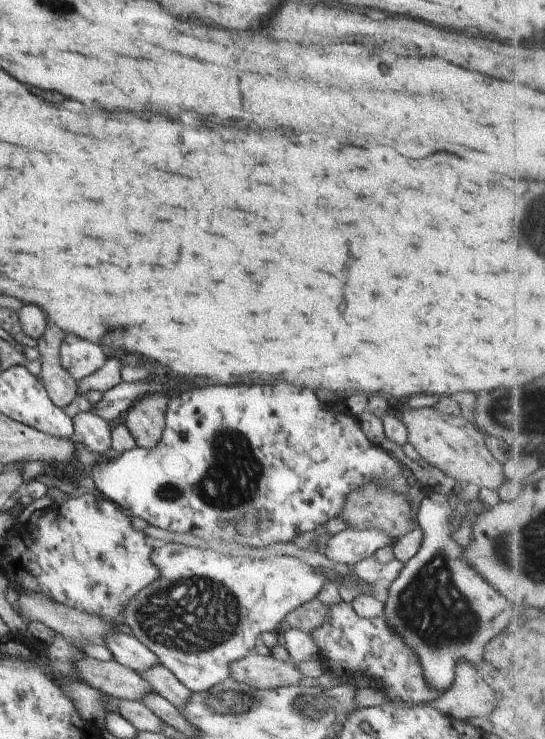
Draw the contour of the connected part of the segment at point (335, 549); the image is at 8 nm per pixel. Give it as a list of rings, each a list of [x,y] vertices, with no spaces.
[[[345,529],[332,536],[322,550],[327,559],[353,566],[361,559],[372,557],[378,549],[390,545],[390,538],[380,529]]]

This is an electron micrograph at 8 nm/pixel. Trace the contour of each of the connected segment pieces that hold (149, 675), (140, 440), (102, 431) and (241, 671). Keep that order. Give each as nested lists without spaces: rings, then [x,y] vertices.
[[[160,663],[153,664],[141,672],[135,672],[141,676],[143,682],[147,682],[154,692],[162,696],[175,708],[183,708],[189,702],[191,691],[187,690],[174,676]]]
[[[160,391],[134,403],[125,413],[124,426],[136,448],[155,447],[164,430],[164,413],[171,394]]]
[[[93,411],[79,412],[72,419],[73,435],[69,438],[82,444],[87,450],[98,455],[97,461],[104,461],[104,453],[110,448],[109,424]]]
[[[253,649],[247,656],[232,662],[227,670],[231,680],[256,689],[298,685],[302,678],[294,660],[282,662],[271,655],[259,655]]]

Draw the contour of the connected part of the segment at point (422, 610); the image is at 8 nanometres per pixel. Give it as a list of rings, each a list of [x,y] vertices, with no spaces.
[[[504,480],[493,496],[481,496],[464,502],[457,496],[428,493],[419,504],[415,522],[424,535],[422,544],[415,555],[402,565],[382,601],[387,626],[391,626],[391,630],[399,634],[401,642],[415,652],[419,658],[421,676],[431,690],[441,690],[443,693],[453,684],[453,668],[461,658],[477,668],[487,642],[495,634],[509,628],[515,620],[519,624],[523,616],[521,606],[519,610],[513,610],[505,598],[487,586],[473,566],[463,562],[466,550],[453,542],[451,534],[457,532],[465,518],[473,520],[487,510],[493,501],[509,501],[513,496],[521,499],[527,487],[522,480]]]

